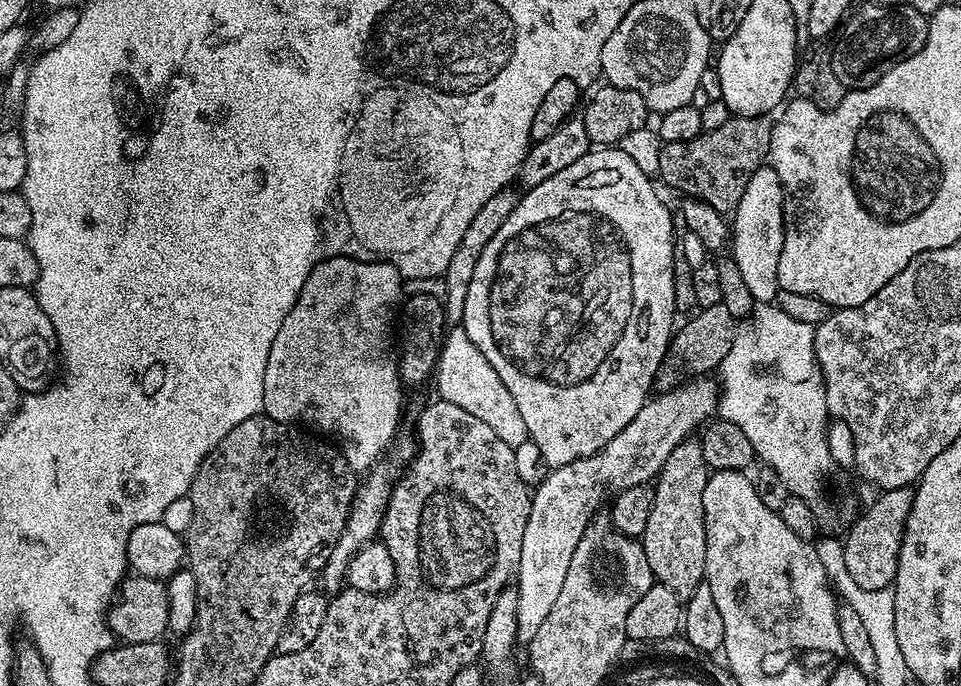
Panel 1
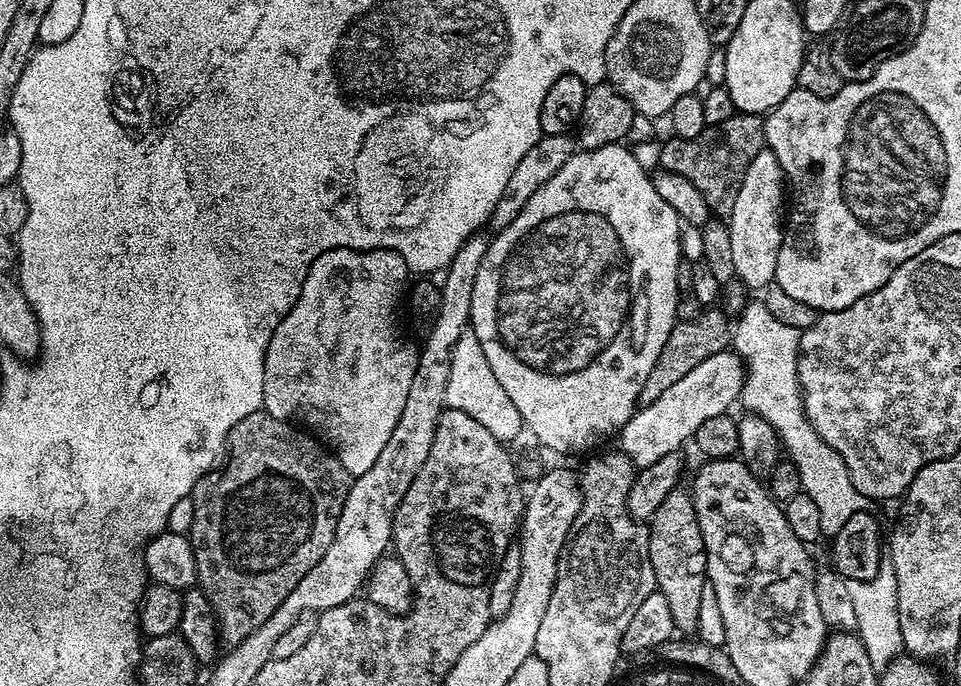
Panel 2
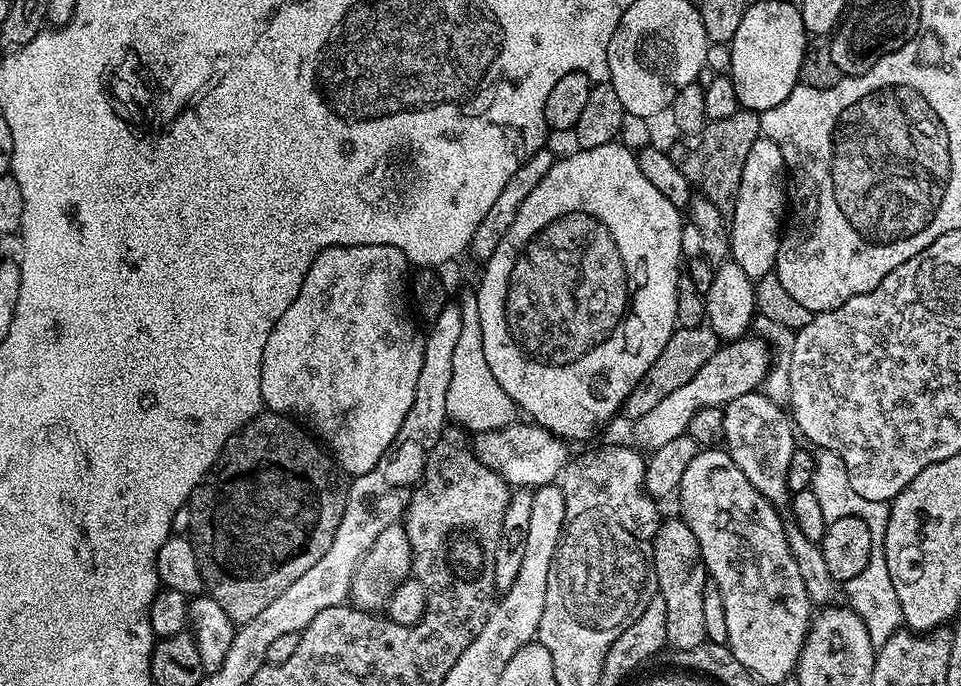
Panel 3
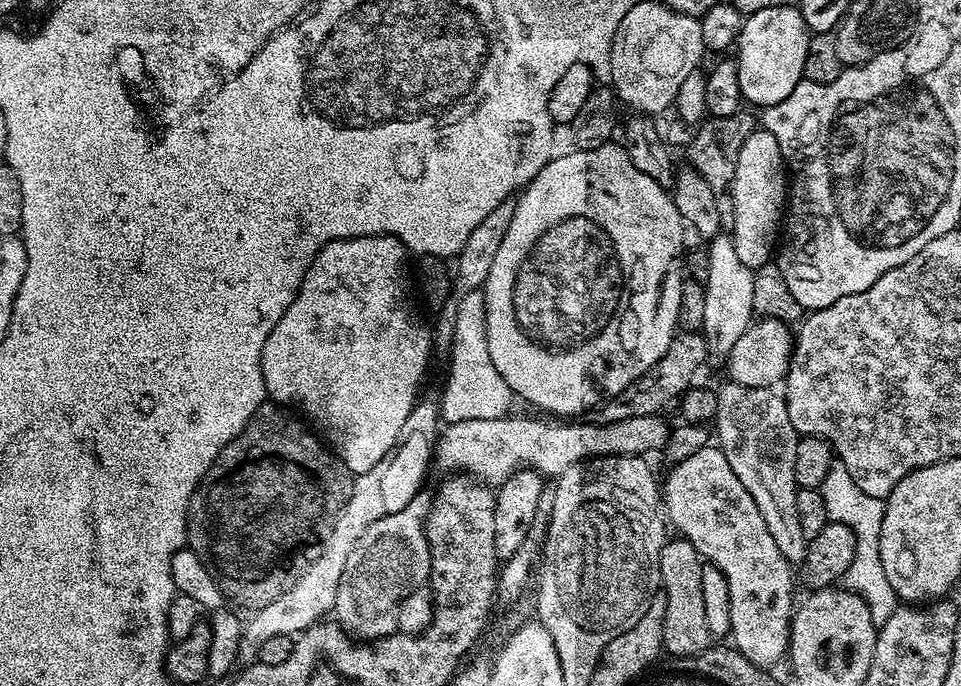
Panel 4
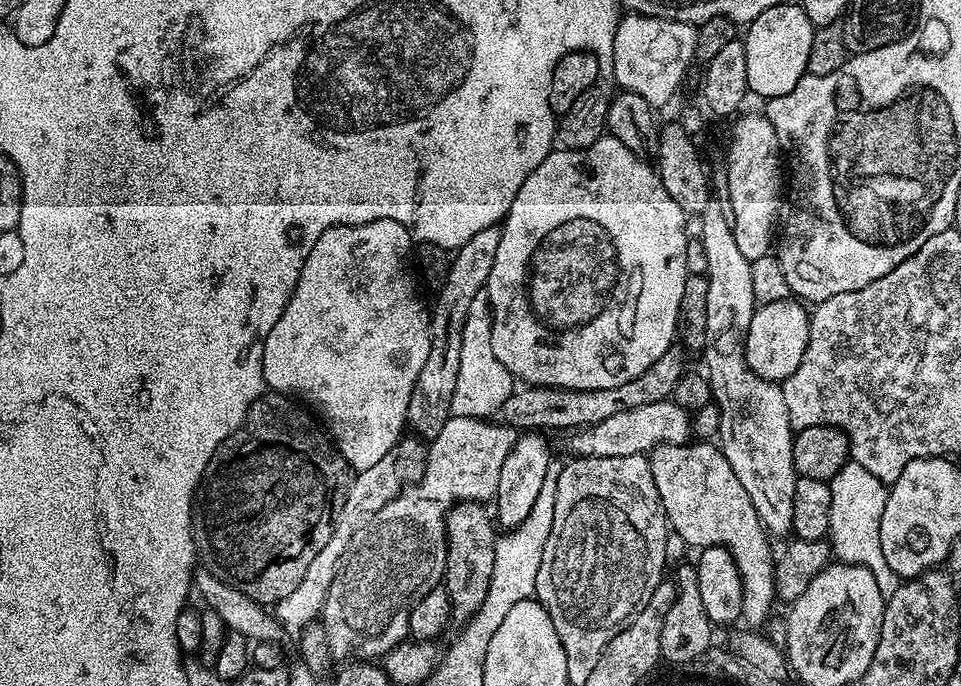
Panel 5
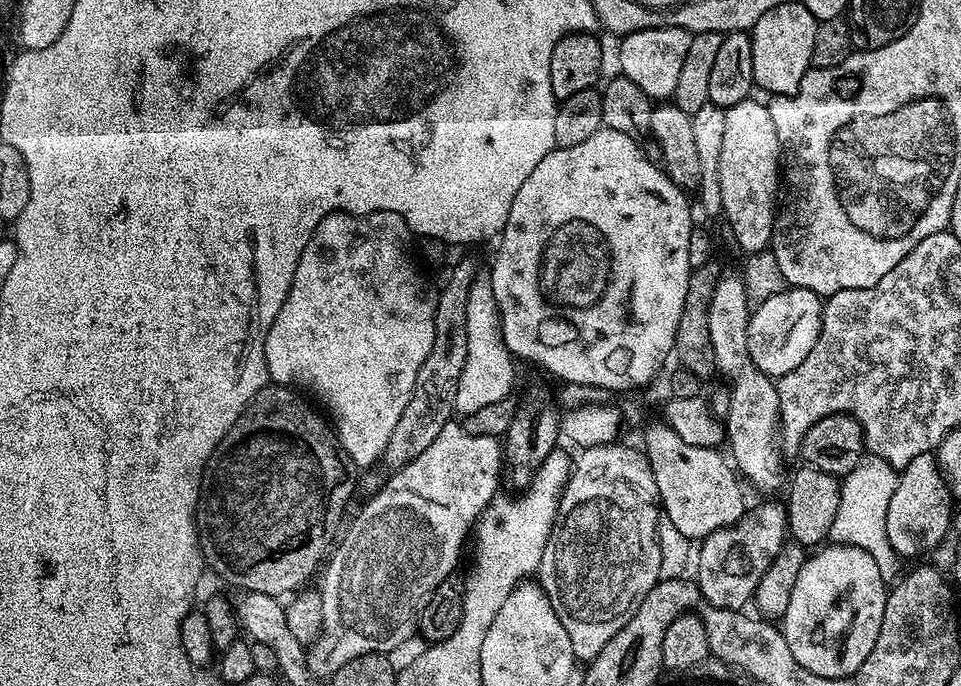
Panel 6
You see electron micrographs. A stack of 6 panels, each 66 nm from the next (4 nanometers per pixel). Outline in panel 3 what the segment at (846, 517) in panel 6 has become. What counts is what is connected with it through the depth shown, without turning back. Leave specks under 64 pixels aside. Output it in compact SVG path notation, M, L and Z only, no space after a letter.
M823 450L815 453L816 472L812 475L811 490L818 494L818 503L822 505L822 515L829 522L847 516L857 516L866 522L870 530L870 542L872 543L872 557L862 570L854 578L843 581L842 588L848 591L847 603L866 622L866 634L870 634L870 642L874 645L882 645L895 634L901 631L904 624L902 606L898 602L898 593L894 590L892 581L892 568L886 566L886 554L884 553L884 539L888 529L889 505L885 502L870 502L870 498L862 498L850 486L850 474L846 470L846 462L838 458L836 452L825 452Z

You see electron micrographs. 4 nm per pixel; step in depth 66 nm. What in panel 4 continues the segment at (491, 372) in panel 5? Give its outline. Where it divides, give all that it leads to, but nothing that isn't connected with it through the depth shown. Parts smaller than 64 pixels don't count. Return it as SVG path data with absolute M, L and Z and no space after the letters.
M483 291L459 297L450 351L452 357L448 360L448 381L444 384L444 397L438 400L443 419L453 424L474 418L498 418L505 415L511 409L508 407L514 403L514 397L510 386L506 386L506 378L502 378L494 362L490 362Z

